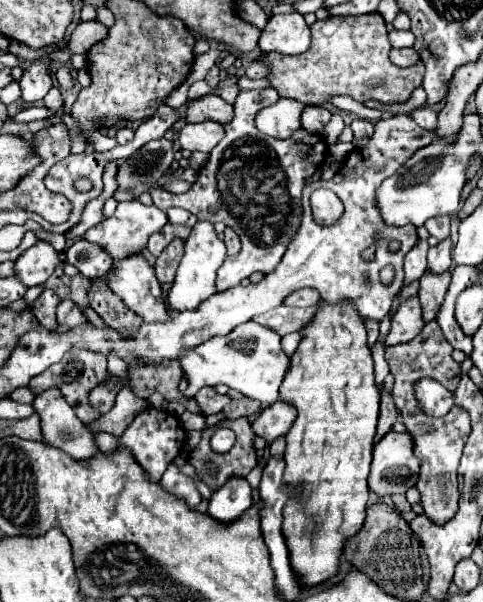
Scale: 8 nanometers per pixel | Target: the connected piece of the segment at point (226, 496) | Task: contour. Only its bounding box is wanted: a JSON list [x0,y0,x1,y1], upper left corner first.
[209,478,251,522]

